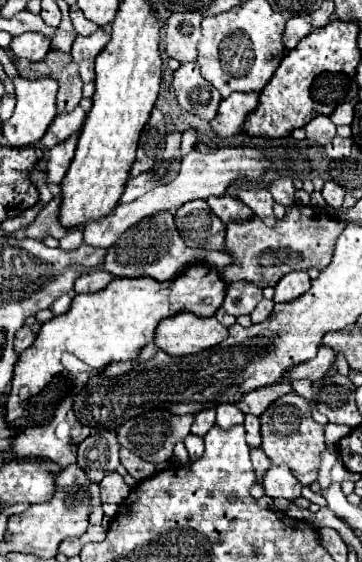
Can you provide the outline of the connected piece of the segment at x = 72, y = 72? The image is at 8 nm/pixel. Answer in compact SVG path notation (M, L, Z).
M50 49L42 61L18 59L18 69L22 77L54 77L60 85L58 89L58 113L70 113L82 99L82 79L78 65L60 49Z

